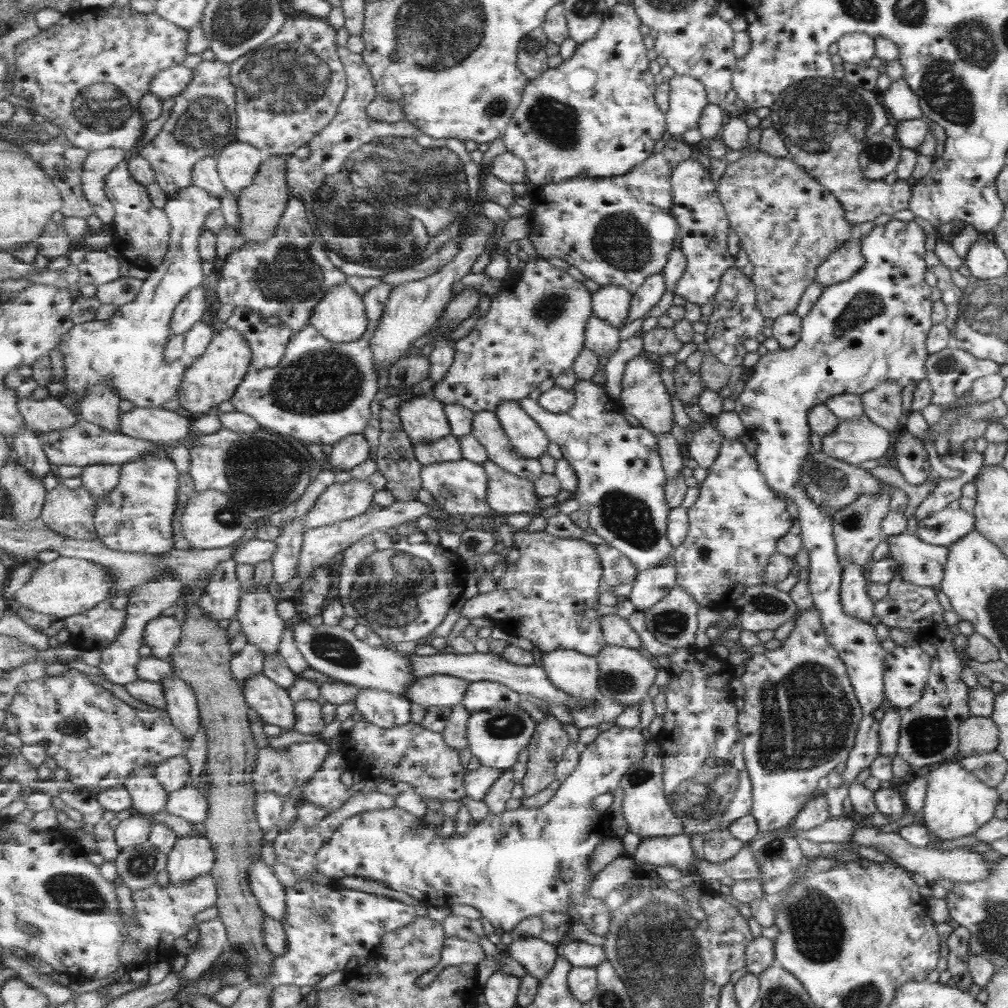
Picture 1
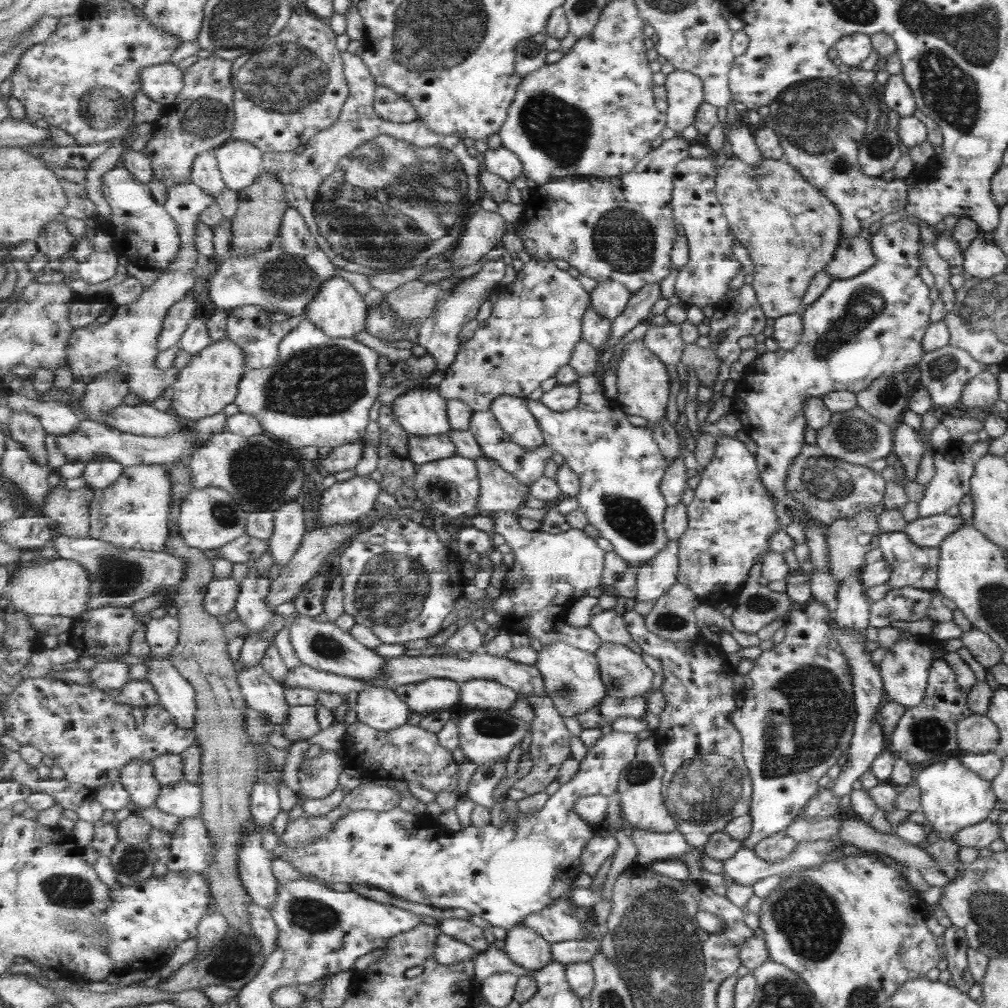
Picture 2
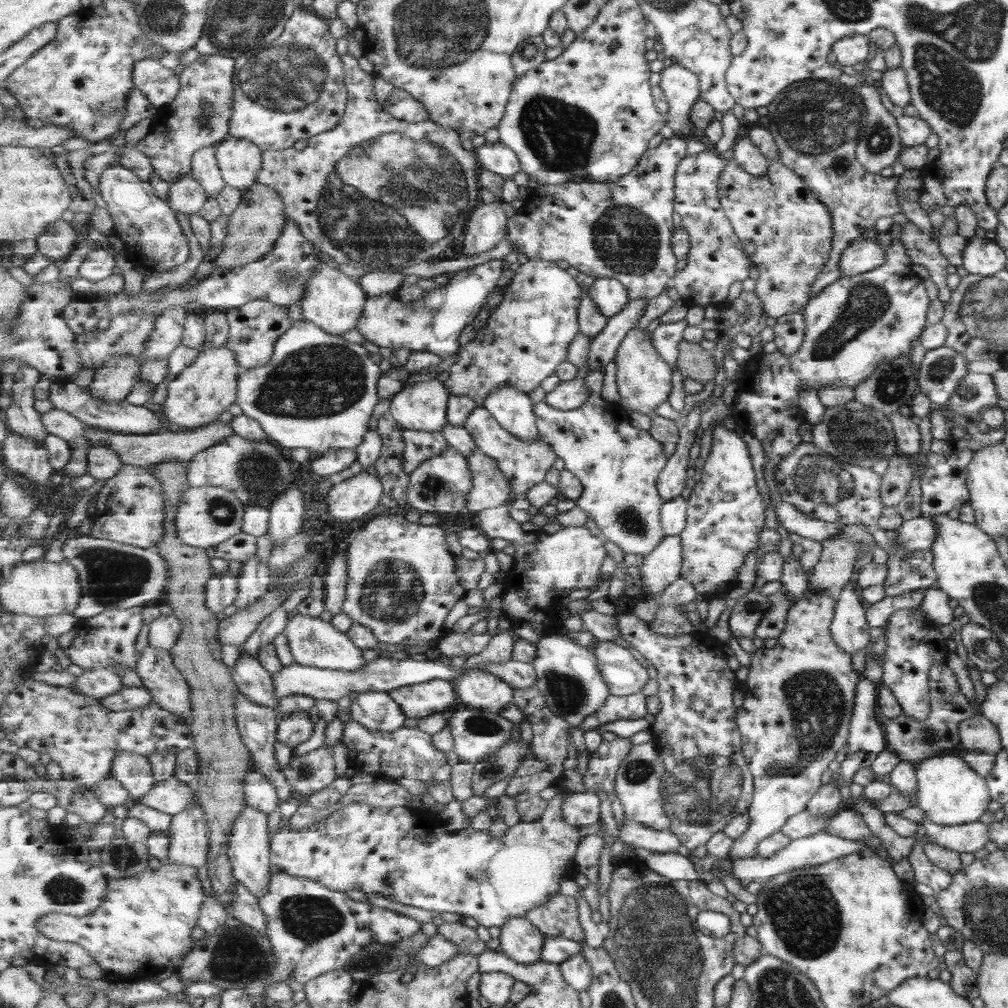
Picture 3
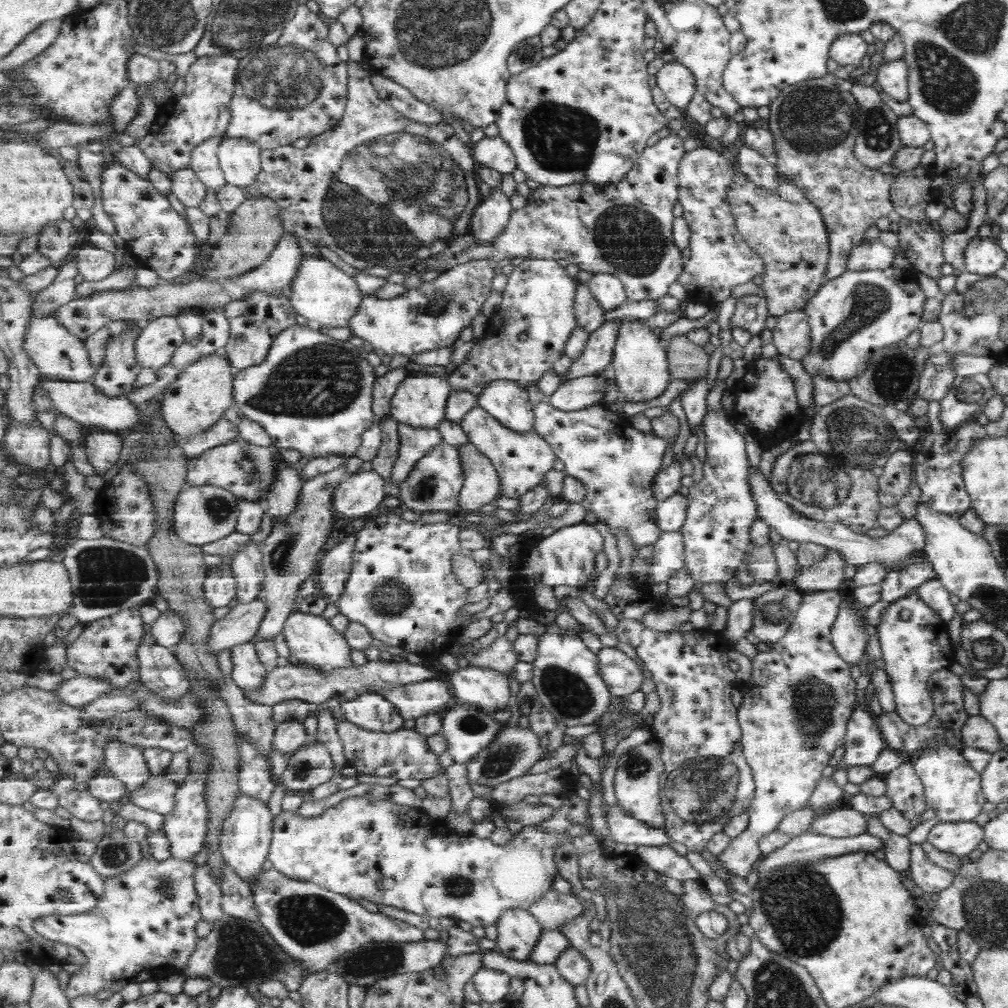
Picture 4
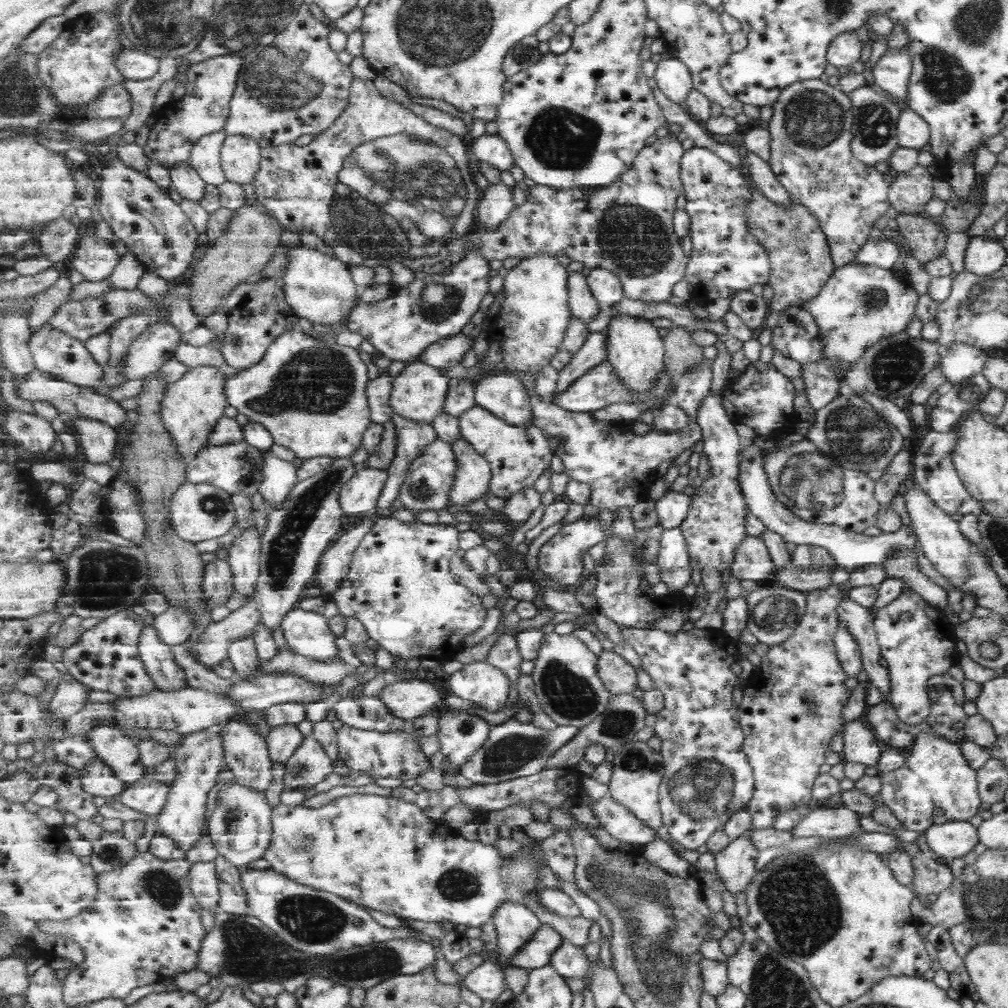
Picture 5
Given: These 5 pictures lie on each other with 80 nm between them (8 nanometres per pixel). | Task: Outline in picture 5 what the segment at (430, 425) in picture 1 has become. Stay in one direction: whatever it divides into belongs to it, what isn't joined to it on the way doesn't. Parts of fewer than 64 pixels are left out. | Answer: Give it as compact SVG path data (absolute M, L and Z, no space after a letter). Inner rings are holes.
M413 360L396 377L391 394L391 407L395 414L407 420L417 422L433 421L439 418L439 414L445 412L445 402L451 388L451 379L441 374L441 369L435 368L426 362Z

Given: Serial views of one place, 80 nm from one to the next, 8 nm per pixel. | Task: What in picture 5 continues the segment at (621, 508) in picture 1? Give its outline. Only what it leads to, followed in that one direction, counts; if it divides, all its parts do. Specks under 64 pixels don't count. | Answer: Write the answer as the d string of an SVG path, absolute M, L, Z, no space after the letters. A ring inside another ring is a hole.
M553 400L532 402L535 426L543 430L545 438L555 438L559 441L555 455L561 458L564 472L575 480L591 485L590 504L599 510L609 511L615 516L620 508L635 506L641 498L649 496L649 486L660 475L662 468L675 461L687 449L695 448L697 441L703 441L703 432L696 421L689 422L686 429L675 433L661 432L653 429L646 435L635 434L628 422L597 421L597 413L579 413L567 411L557 406Z

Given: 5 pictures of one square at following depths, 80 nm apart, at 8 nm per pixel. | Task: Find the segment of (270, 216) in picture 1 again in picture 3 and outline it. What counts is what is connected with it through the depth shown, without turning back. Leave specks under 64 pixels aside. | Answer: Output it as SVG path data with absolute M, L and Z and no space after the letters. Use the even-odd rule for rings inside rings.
M256 183L243 191L242 201L230 216L228 233L223 243L223 250L214 259L217 268L234 268L261 260L274 249L275 243L282 236L287 223L286 206L281 195L271 187Z

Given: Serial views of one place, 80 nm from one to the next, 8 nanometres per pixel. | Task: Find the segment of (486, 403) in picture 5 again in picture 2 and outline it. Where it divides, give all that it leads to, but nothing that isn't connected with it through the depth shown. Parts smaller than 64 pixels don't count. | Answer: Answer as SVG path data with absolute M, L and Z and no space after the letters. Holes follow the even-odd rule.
M505 394L495 400L490 412L510 438L523 446L523 449L539 450L546 445L545 434L538 420L531 414L526 399Z

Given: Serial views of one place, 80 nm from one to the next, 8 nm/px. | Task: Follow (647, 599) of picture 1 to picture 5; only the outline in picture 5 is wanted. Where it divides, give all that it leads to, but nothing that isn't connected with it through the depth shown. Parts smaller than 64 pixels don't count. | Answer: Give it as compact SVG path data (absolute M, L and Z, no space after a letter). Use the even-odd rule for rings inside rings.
M680 528L663 531L657 551L657 559L654 563L656 563L660 571L690 568L692 566L689 545Z

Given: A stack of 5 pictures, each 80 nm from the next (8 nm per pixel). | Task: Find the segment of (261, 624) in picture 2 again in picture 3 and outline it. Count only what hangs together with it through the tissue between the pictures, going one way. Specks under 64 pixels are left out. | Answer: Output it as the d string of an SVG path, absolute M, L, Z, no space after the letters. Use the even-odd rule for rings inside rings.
M258 556L243 561L243 568L238 578L239 596L234 605L244 609L255 604L264 594L269 592L272 584L270 566Z

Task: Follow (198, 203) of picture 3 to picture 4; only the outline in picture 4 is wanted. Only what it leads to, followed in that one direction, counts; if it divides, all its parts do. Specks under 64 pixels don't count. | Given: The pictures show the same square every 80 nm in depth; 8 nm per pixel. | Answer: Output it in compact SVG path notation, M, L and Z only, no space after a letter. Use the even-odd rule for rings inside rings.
M193 169L178 170L171 177L173 193L184 204L185 208L197 208L202 205L207 196L208 188L197 178Z

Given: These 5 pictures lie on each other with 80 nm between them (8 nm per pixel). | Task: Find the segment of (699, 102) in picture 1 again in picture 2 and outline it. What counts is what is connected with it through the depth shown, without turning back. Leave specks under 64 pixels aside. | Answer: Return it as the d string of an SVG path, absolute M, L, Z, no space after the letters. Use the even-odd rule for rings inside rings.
M675 69L663 84L668 89L668 127L679 135L698 118L698 110L706 101L706 89L699 75Z

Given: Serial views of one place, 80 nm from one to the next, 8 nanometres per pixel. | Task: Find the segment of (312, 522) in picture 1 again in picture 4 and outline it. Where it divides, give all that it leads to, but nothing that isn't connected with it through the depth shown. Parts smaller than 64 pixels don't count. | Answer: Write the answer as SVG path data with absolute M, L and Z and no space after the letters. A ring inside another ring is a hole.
M358 470L349 474L335 491L333 510L343 518L365 518L383 506L386 495L386 479L382 474Z

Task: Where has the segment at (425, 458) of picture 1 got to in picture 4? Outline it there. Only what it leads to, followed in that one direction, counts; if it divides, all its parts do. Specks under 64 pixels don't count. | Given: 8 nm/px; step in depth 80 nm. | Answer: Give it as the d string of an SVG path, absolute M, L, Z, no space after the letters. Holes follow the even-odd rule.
M400 422L399 434L401 438L401 450L399 458L393 467L394 477L392 480L396 484L401 484L409 478L410 472L417 466L417 462L444 443L443 436L437 429L413 428Z

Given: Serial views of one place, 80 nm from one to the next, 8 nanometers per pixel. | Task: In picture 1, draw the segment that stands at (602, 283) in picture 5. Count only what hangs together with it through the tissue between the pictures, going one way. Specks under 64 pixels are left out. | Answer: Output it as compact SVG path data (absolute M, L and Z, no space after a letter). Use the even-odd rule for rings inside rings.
M622 286L600 287L593 293L594 315L620 329L627 323L633 297L634 293Z

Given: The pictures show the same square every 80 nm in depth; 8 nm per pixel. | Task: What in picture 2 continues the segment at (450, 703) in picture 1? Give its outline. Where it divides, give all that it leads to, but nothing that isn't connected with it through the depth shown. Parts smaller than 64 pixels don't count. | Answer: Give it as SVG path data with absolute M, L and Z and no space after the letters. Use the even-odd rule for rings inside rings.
M441 677L402 684L396 686L394 691L411 707L412 712L421 716L449 709L461 702L462 696L461 682Z

